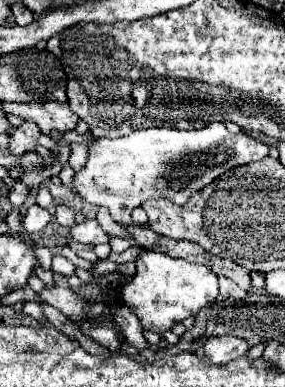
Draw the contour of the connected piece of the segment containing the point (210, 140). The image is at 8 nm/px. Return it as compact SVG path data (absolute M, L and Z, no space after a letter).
M212 122L200 130L174 130L174 128L146 128L136 130L124 138L98 138L90 146L86 166L74 174L72 188L50 184L50 194L56 200L82 196L86 202L106 206L110 216L122 224L132 226L132 210L148 198L170 198L184 204L190 194L202 190L220 174L230 168L258 162L268 156L268 146L246 132L232 134L222 122Z

